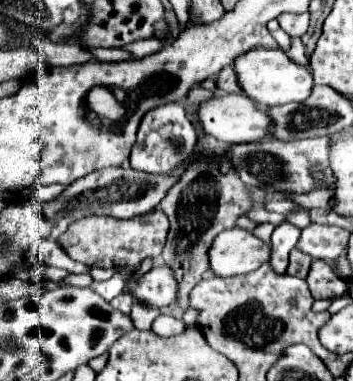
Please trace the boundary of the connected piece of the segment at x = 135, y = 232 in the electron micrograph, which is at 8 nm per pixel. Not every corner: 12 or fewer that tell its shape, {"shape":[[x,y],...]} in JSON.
{"shape":[[163,211],[133,219],[83,217],[57,239],[87,267],[157,257]]}

